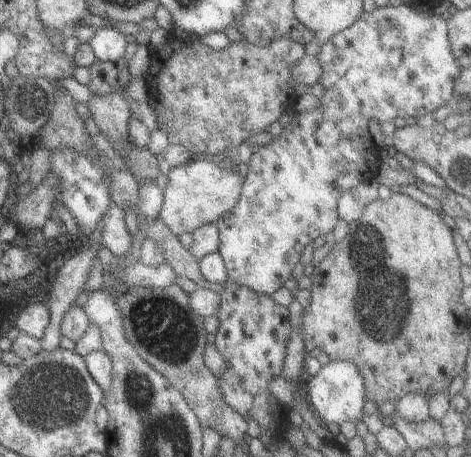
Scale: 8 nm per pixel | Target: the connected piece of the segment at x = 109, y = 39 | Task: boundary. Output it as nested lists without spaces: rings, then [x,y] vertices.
[[[97,28],[95,34],[87,41],[95,60],[115,62],[123,56],[125,37],[115,28]]]

